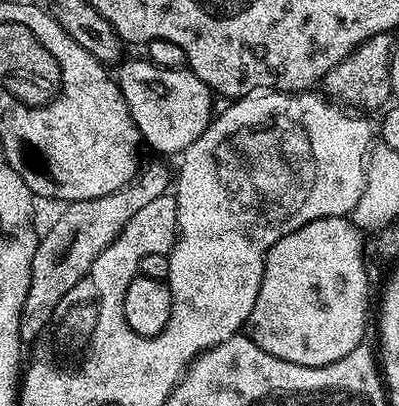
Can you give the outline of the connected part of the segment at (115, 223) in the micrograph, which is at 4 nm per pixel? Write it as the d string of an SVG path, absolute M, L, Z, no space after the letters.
M154 159L158 161L145 162L144 168L138 176L130 182L129 185L120 187L112 195L100 195L100 199L84 199L83 201L71 201L65 206L66 209L54 221L54 226L47 233L41 234L36 255L32 255L32 279L28 283L28 295L24 295L24 307L20 311L20 341L28 343L34 341L50 325L50 320L55 320L59 312L61 300L68 295L73 288L80 283L81 279L92 263L120 235L120 231L125 227L126 221L136 215L136 211L141 211L147 203L152 203L152 199L160 199L167 196L168 190L172 185L172 169L165 165L165 160Z

